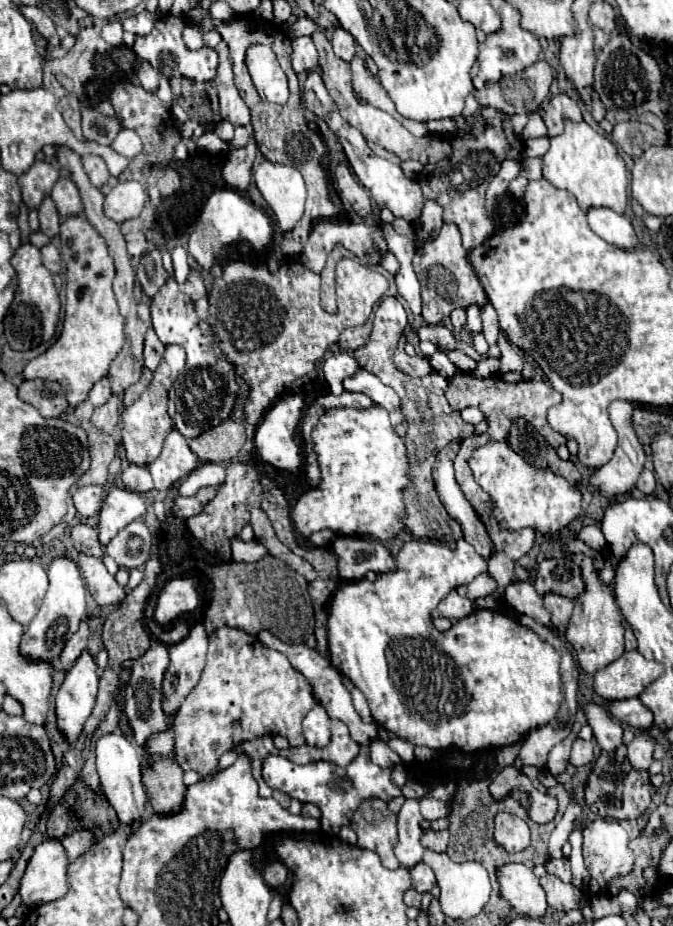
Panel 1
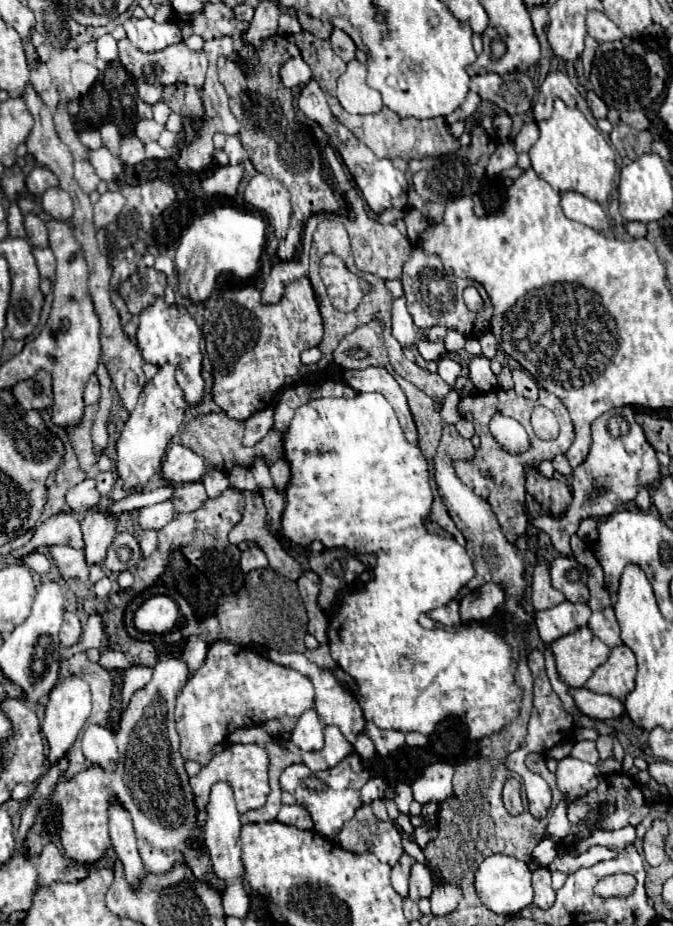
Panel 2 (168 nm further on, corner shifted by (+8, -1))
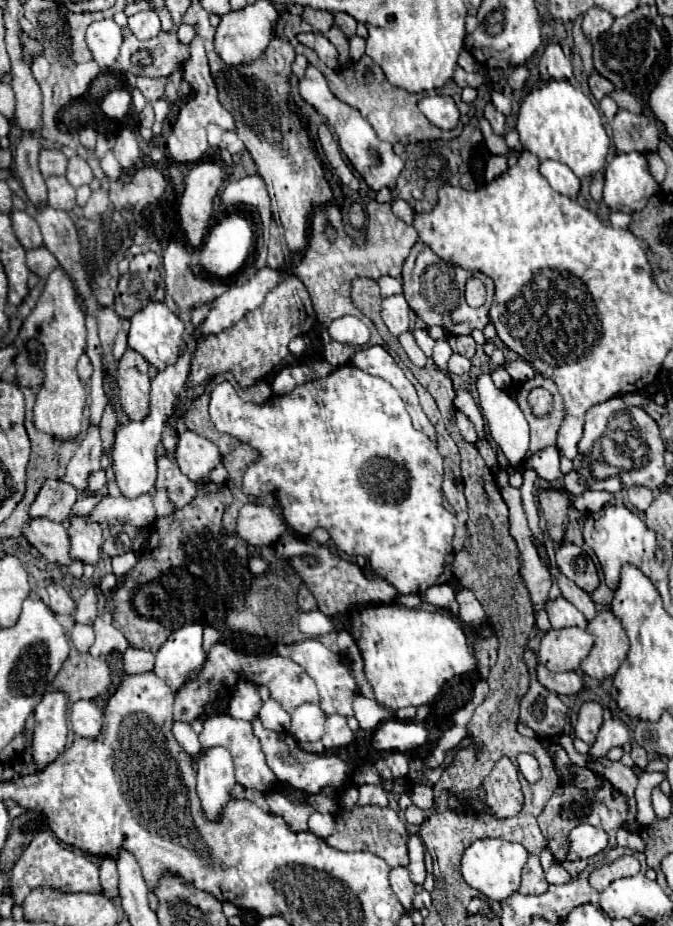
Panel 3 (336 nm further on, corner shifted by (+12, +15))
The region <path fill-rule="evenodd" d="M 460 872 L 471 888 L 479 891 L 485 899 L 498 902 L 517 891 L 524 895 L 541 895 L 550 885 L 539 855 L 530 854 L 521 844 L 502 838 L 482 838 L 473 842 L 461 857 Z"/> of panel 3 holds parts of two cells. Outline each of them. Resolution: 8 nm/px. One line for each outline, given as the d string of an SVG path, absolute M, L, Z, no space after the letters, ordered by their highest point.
M482 838L467 847L461 857L460 872L471 888L479 891L485 899L502 902L517 892L522 880L522 870L527 863L530 852L516 842L502 838Z
M530 854L527 859L518 891L524 895L541 895L547 892L550 885L547 883L546 871L541 866L539 855Z

